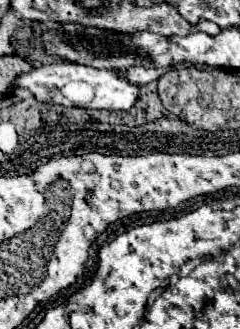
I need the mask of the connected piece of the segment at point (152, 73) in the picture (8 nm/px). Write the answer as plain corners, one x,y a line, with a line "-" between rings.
128,68
128,70
124,70
124,74
130,82
142,86
142,84
148,84
148,82
160,78
166,70
170,70
170,68

